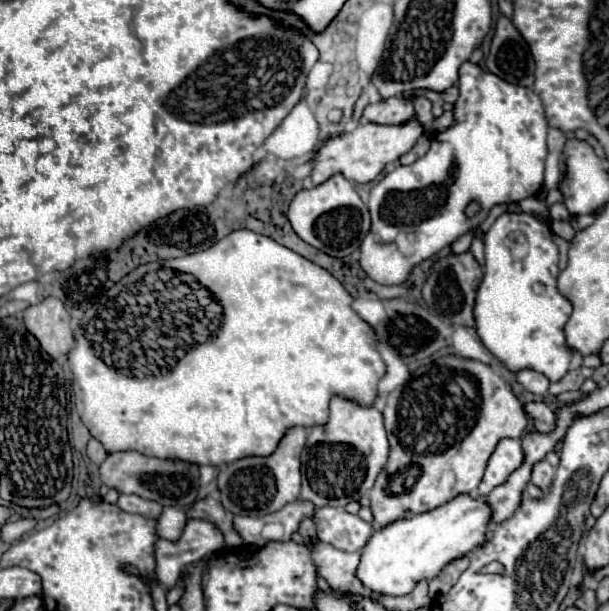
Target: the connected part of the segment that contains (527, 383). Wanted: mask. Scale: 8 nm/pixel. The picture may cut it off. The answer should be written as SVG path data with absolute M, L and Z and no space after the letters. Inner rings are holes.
M521 370L521 372L517 372L517 382L525 390L529 390L533 394L547 394L547 390L549 390L549 380L543 374L535 372L535 370Z

